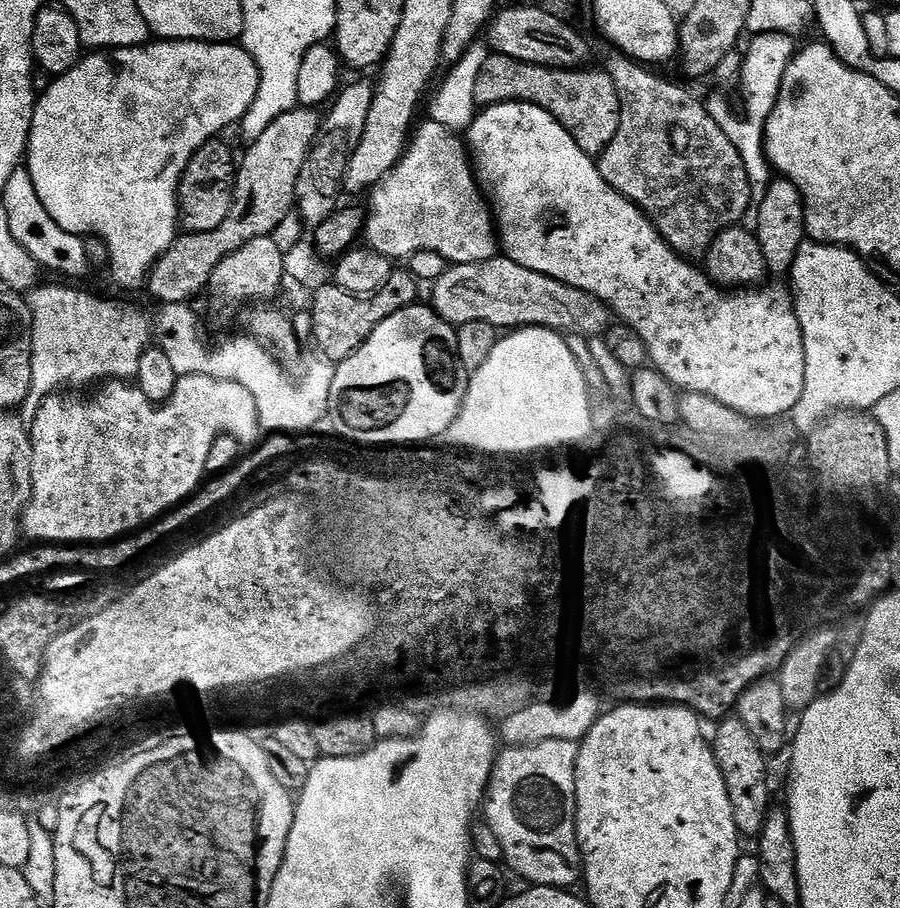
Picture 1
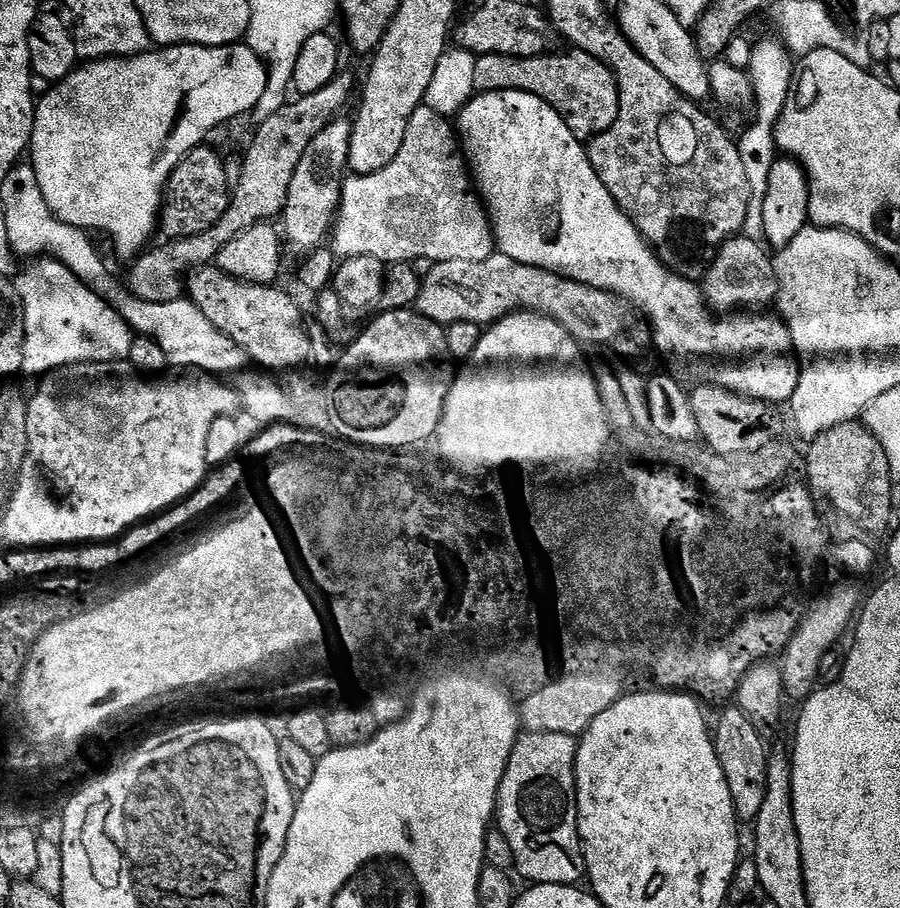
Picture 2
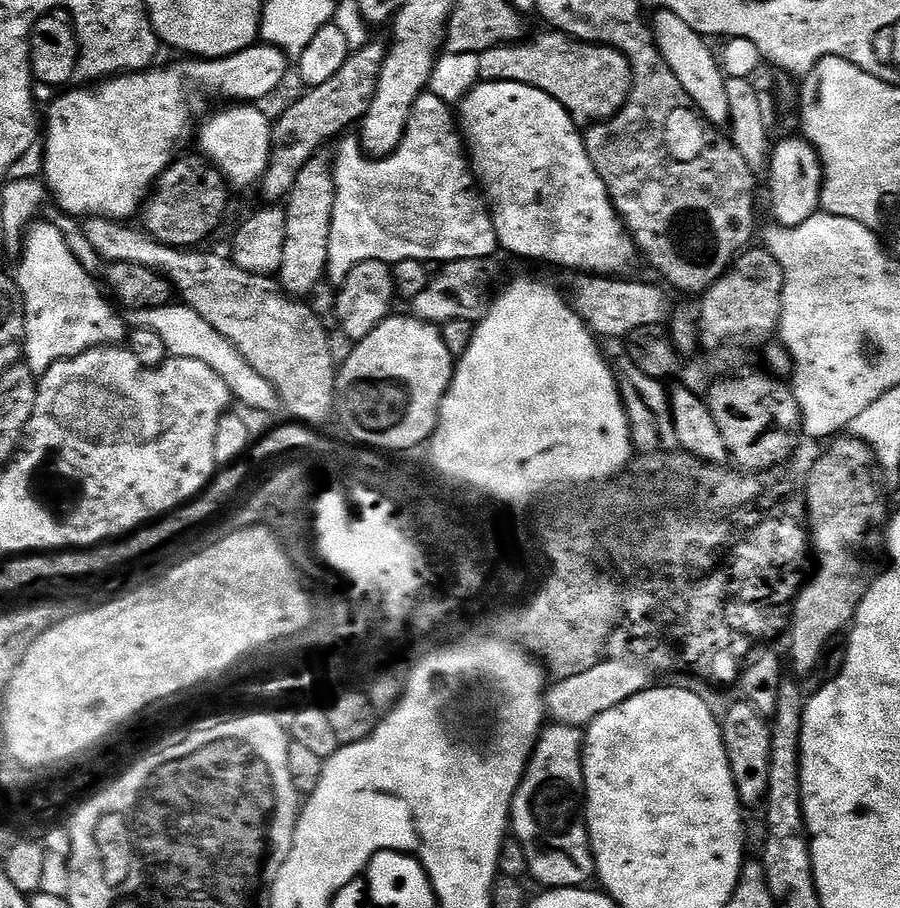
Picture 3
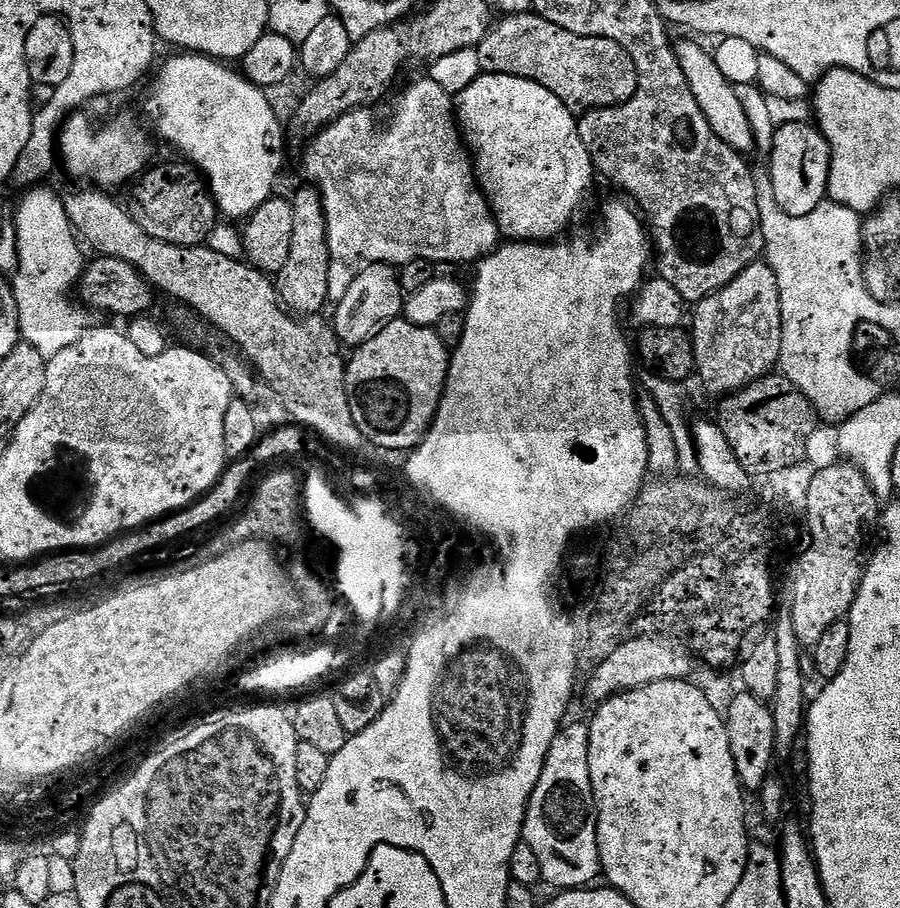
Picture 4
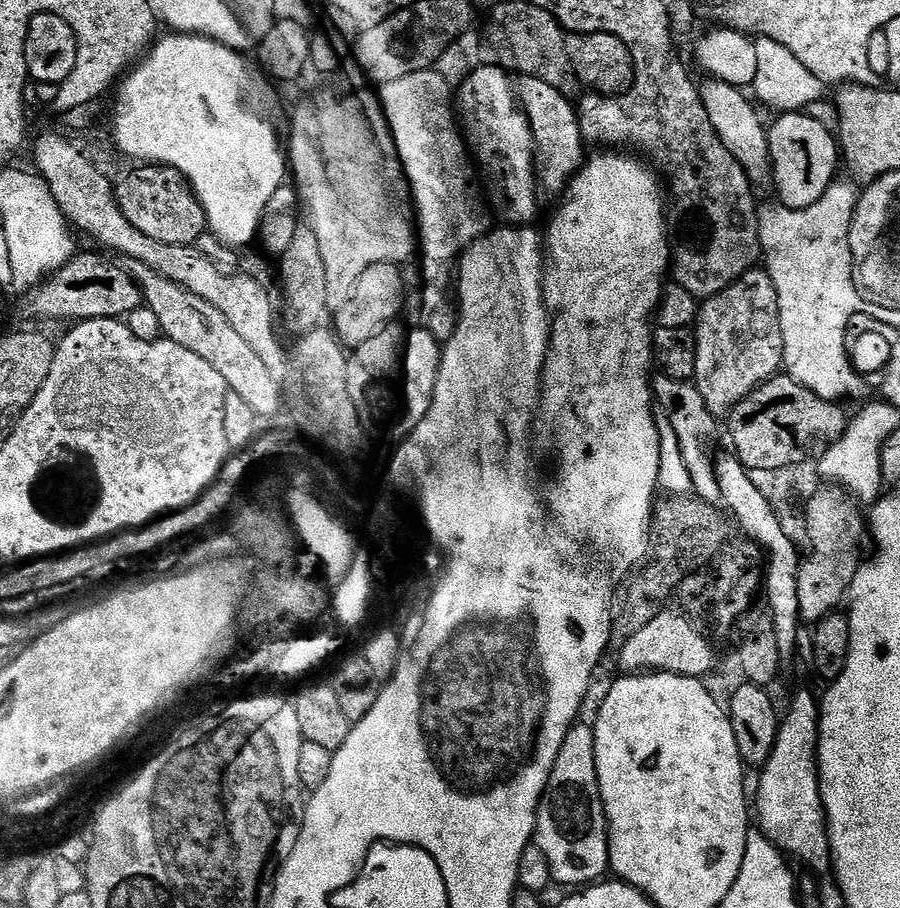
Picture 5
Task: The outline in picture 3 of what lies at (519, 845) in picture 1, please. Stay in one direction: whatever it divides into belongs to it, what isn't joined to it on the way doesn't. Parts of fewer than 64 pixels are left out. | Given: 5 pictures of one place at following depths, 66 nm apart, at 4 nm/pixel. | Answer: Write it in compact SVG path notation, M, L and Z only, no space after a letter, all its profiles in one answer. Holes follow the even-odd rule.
M549 723L541 731L522 782L514 794L510 832L526 850L528 859L527 875L538 883L550 888L578 888L593 879L596 863L592 857L592 843L584 821L584 732L569 724Z

